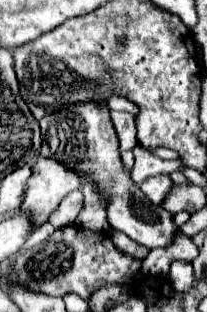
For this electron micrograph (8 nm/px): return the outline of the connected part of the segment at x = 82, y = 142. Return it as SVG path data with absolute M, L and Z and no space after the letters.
M107 100L105 102L79 102L65 110L49 114L49 150L43 150L45 156L63 162L73 170L81 170L89 180L97 184L97 190L107 192L111 202L107 206L107 220L111 228L127 234L137 244L153 250L167 248L175 234L177 226L173 216L147 200L147 196L135 186L129 178L129 172L121 164L119 140L115 126L111 122Z

